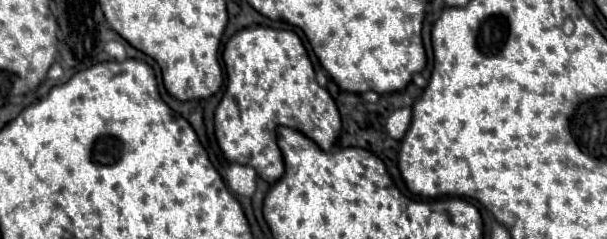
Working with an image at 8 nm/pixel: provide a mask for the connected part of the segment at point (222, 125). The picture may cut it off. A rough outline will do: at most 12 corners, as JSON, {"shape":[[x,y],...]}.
{"shape":[[296,32],[224,46],[214,124],[230,162],[274,184],[278,126],[322,150],[342,122]]}

